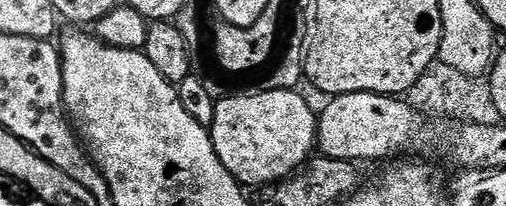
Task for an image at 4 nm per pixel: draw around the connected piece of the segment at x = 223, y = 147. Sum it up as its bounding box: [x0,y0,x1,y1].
[209,88,317,188]

